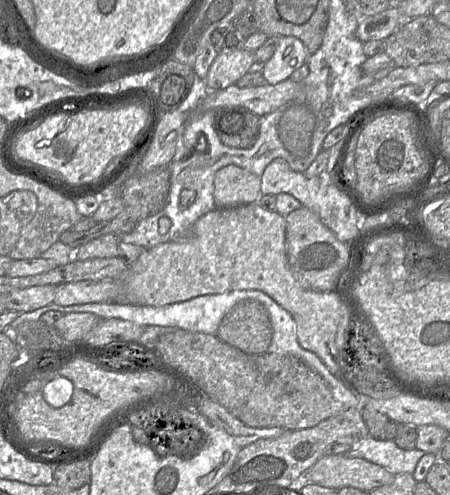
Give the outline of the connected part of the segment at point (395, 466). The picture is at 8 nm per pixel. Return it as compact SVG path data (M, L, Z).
M369 434L362 442L343 454L365 459L383 467L393 475L398 475L413 474L418 461L425 452L417 448L404 450L394 440L379 440Z

